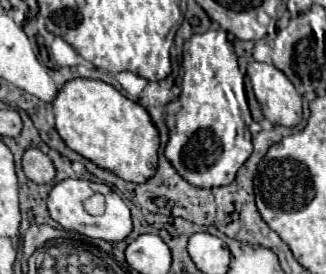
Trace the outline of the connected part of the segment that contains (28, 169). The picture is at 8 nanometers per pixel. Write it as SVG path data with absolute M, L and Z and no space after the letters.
M27 149L25 151L23 171L37 185L51 183L55 179L55 165L49 159L49 155L45 155L41 149Z

